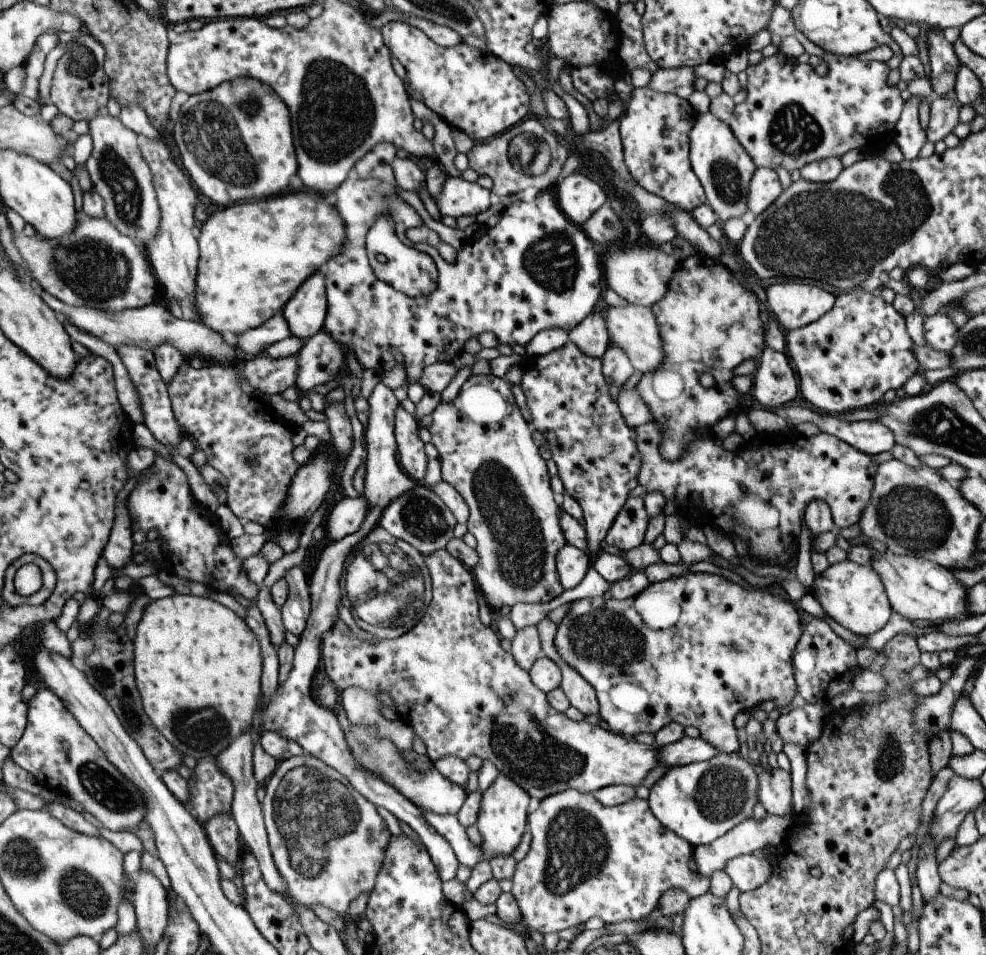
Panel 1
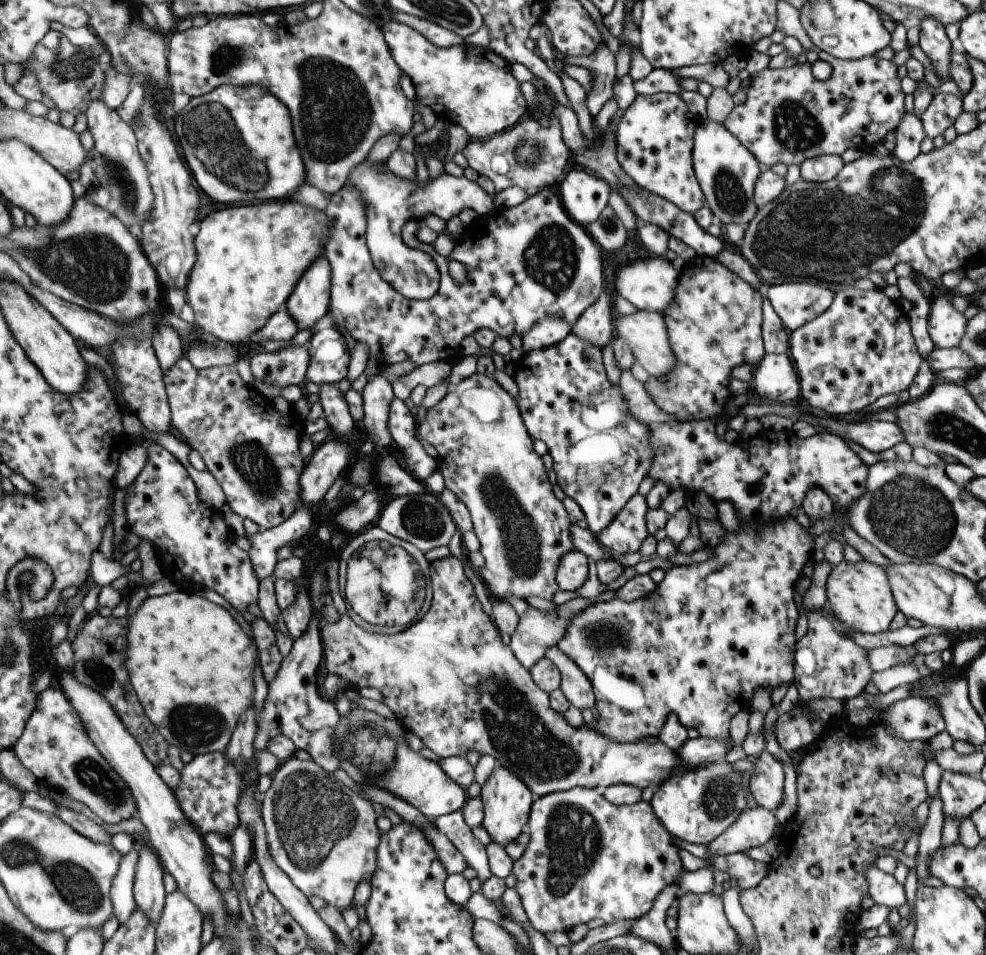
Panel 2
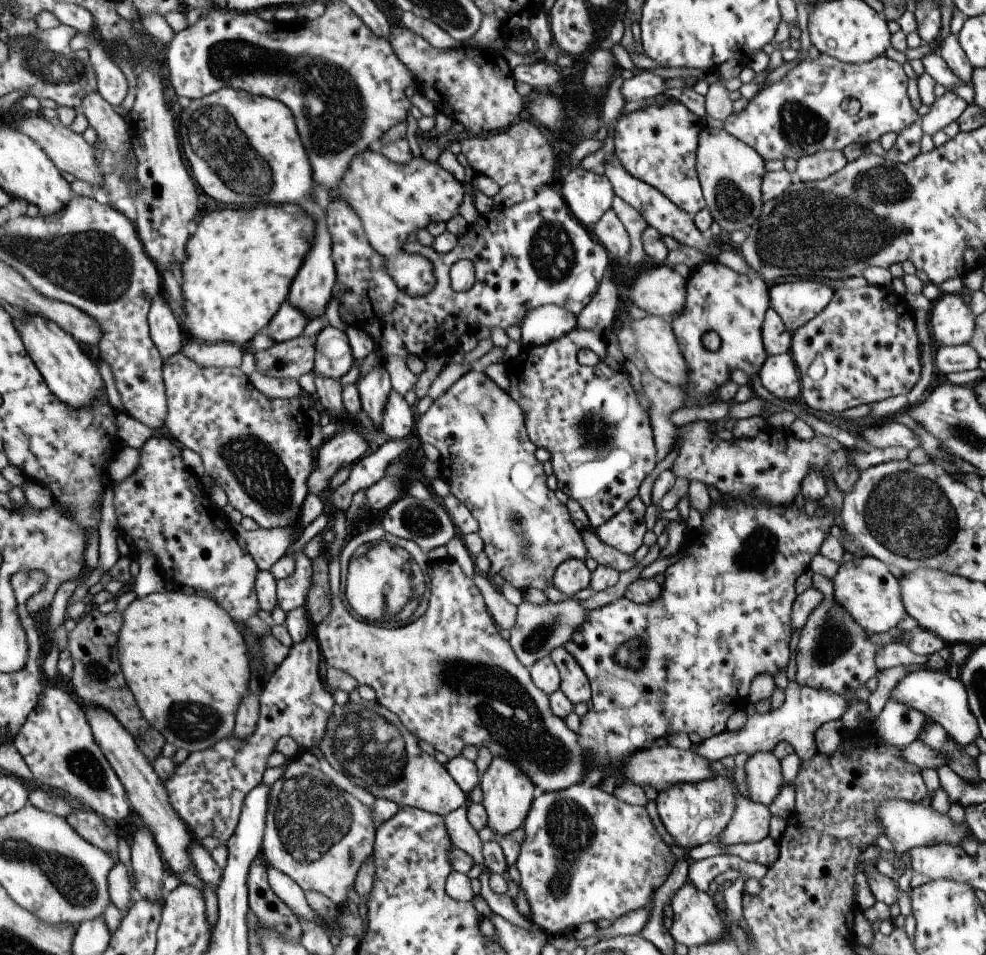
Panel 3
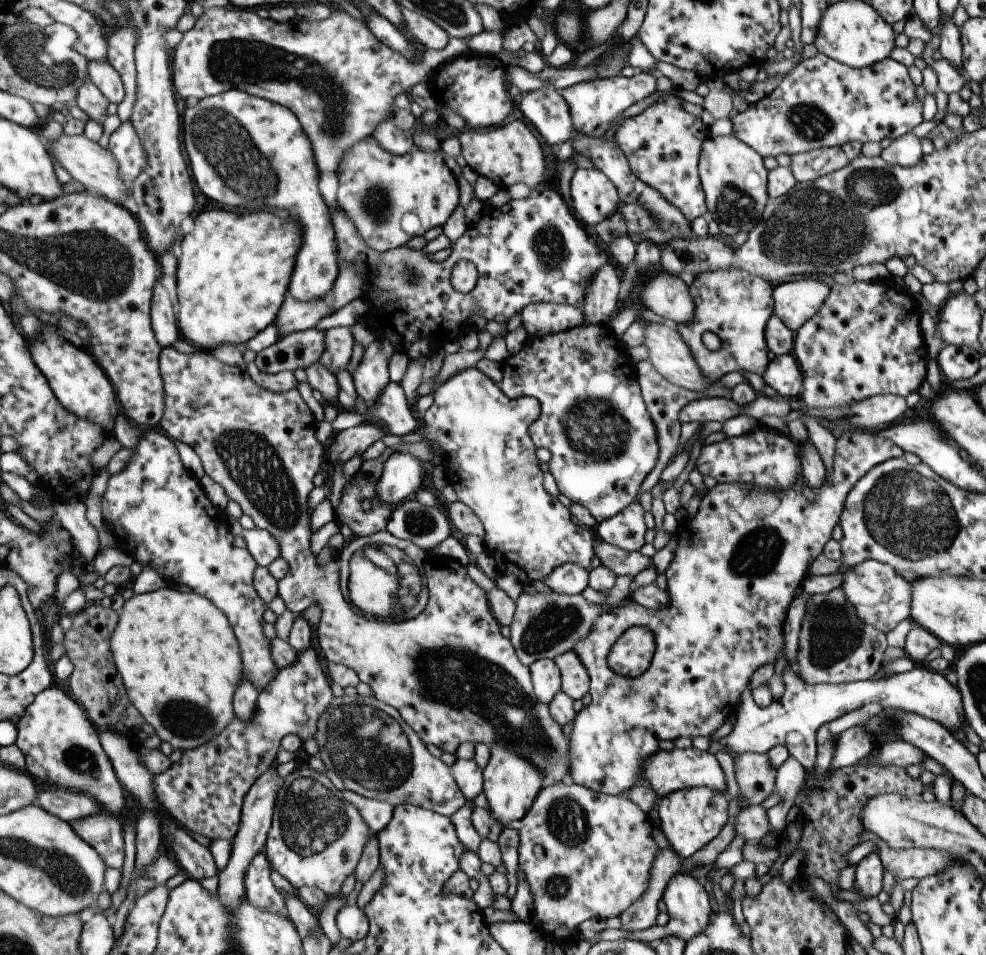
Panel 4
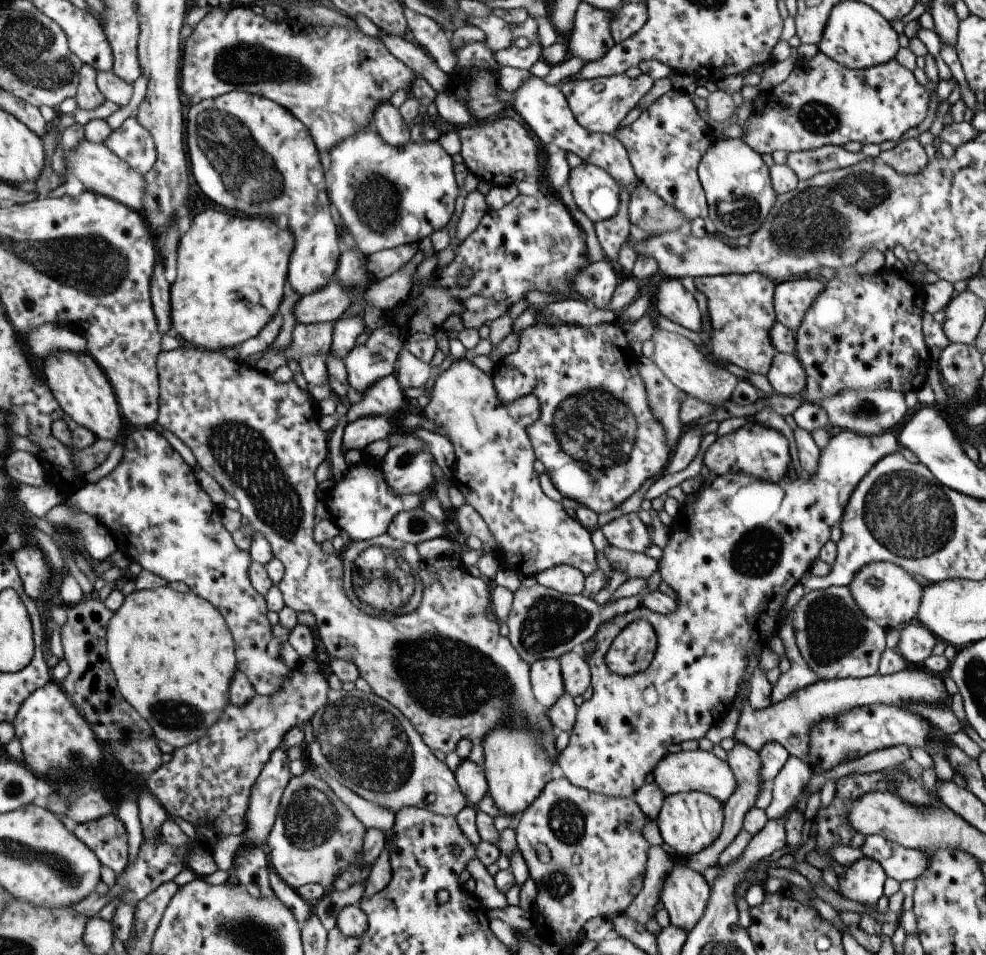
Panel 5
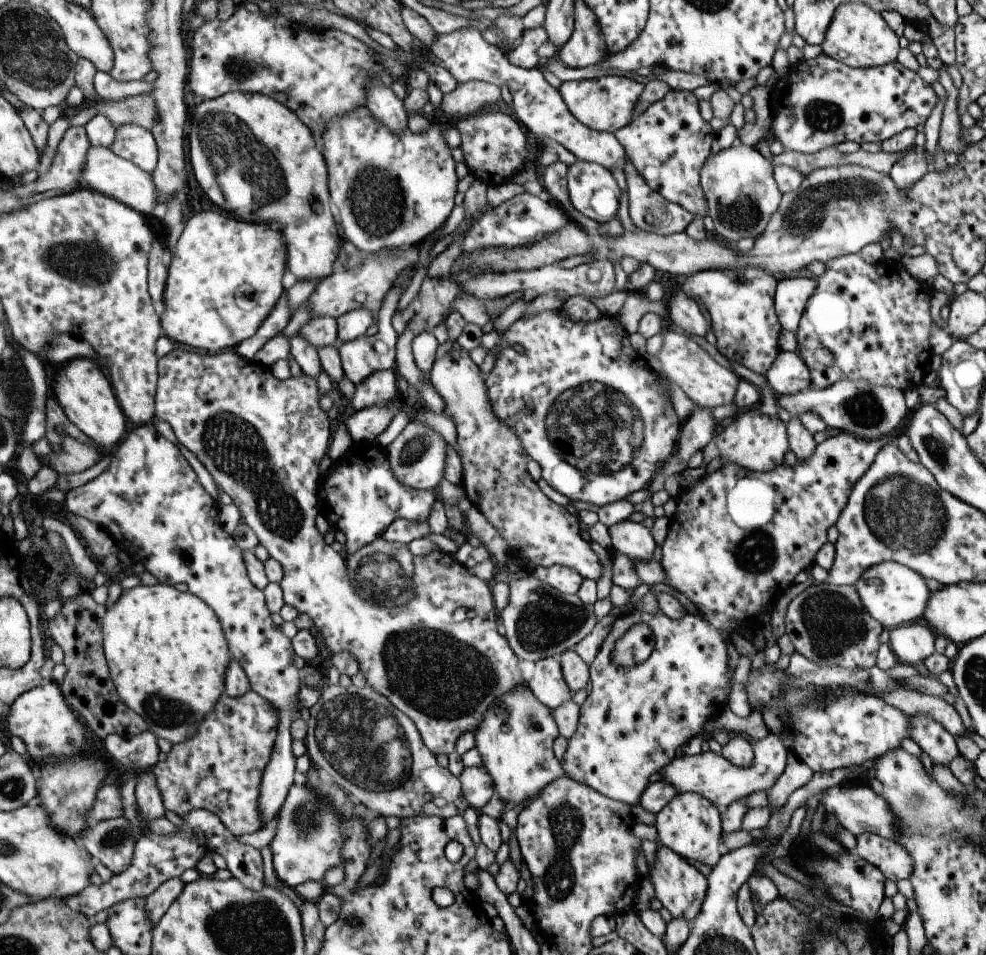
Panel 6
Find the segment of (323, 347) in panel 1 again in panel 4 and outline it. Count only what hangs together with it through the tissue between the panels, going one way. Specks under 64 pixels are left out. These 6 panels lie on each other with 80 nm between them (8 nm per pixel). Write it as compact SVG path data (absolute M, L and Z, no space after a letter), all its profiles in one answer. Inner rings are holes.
M332 327L323 333L323 350L317 362L336 375L345 370L351 358L353 338L349 327Z

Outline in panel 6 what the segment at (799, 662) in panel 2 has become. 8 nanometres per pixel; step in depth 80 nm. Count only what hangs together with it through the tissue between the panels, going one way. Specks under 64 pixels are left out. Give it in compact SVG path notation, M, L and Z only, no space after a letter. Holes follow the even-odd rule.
M812 583L790 601L785 612L785 634L793 648L819 668L868 670L875 665L882 626L863 608L853 585Z

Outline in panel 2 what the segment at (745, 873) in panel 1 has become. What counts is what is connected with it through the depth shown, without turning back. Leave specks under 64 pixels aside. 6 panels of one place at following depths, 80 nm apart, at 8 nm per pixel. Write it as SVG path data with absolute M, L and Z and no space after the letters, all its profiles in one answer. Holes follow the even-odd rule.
M571 787L566 791L559 791L551 793L532 802L530 811L528 812L528 819L526 822L525 830L528 832L528 843L523 851L523 854L517 859L512 861L512 873L515 875L516 884L515 892L519 896L521 906L526 914L527 920L530 926L539 931L547 932L566 932L569 928L577 926L579 924L585 924L592 919L601 919L604 924L611 924L615 921L623 920L635 920L643 916L651 906L653 906L653 900L655 896L659 894L665 887L674 885L680 894L687 894L691 892L693 894L705 894L711 893L714 887L714 880L712 874L715 872L721 872L728 874L731 878L735 878L740 890L750 889L756 887L759 882L763 880L763 877L767 874L767 866L762 862L749 858L745 853L735 853L730 855L723 855L715 857L709 860L709 866L699 868L696 871L687 871L681 865L679 855L677 855L678 849L673 845L671 841L671 835L664 829L664 826L657 820L657 817L653 814L652 808L647 801L635 802L632 805L612 805L608 803L602 796L599 790L589 789L587 787Z

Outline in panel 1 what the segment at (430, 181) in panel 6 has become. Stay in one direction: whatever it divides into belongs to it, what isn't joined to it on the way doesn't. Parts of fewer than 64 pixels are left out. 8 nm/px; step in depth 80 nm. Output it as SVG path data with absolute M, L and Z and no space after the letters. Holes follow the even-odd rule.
M446 176L441 194L433 199L439 214L459 218L459 216L476 216L487 210L489 190L463 180L461 177ZM380 215L377 219L369 221L364 236L364 249L373 274L380 281L390 284L399 294L423 299L436 288L438 274L431 257L412 246L401 244L386 215Z

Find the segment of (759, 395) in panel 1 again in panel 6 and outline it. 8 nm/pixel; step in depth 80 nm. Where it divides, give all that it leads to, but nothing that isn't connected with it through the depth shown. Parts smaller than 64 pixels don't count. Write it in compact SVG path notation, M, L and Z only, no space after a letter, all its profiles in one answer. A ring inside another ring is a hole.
M779 350L764 376L776 396L795 394L810 386L808 368L794 352Z

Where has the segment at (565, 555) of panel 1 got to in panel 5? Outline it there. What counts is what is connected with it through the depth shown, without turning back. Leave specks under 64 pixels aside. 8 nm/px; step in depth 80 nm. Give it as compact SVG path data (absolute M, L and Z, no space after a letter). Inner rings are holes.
M557 565L535 576L536 582L566 595L576 595L584 587L584 574L571 565Z

